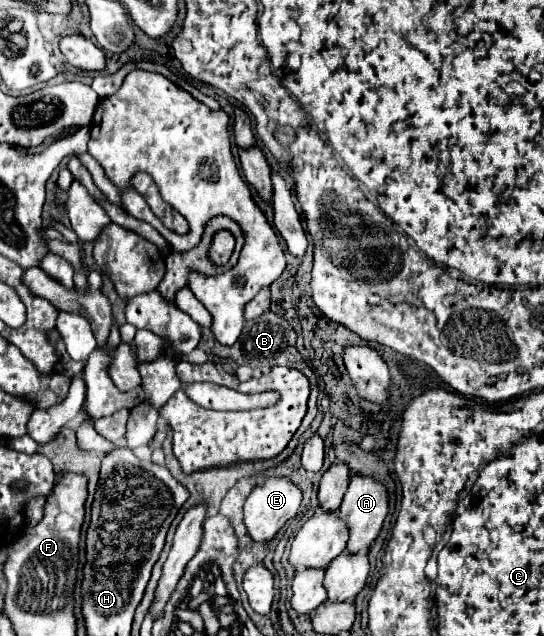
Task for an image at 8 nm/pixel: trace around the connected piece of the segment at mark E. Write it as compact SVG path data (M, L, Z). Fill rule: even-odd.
M267 478L261 486L255 486L245 502L245 526L255 542L269 542L279 528L291 520L301 504L301 490L289 478Z

